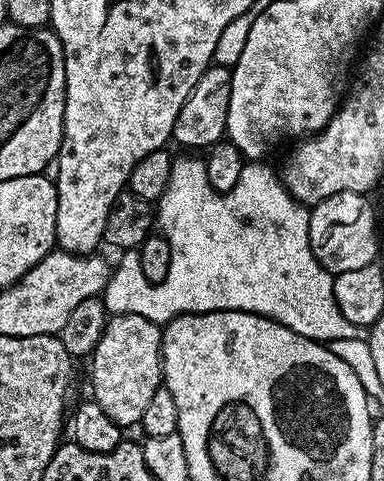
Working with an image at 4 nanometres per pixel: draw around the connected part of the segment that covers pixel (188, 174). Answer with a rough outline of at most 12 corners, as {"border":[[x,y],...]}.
{"border":[[174,160],[157,285],[110,276],[110,314],[234,309],[306,341],[362,340],[265,163],[215,192]]}

